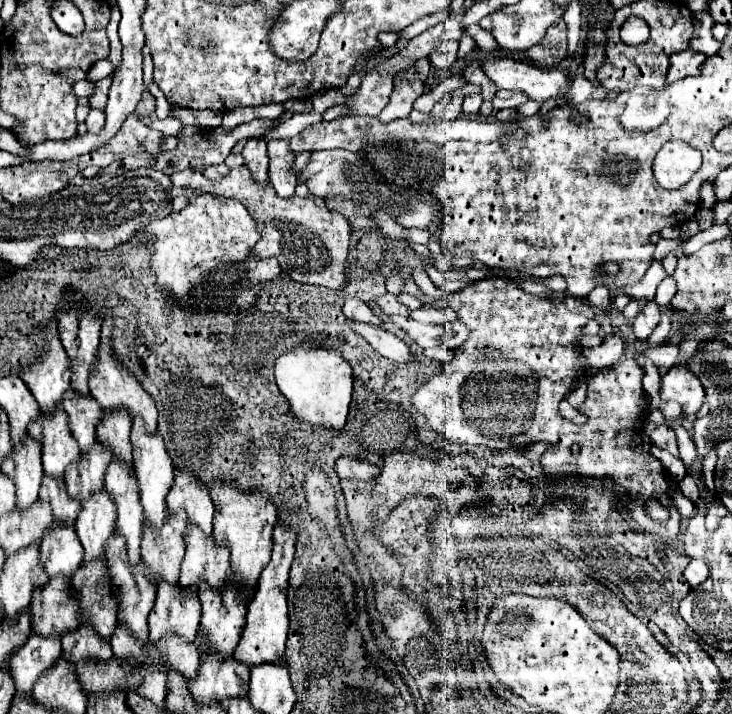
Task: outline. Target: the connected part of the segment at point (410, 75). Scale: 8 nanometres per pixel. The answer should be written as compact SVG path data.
M409 68L403 72L405 82L401 86L393 88L391 100L389 104L383 108L383 112L377 116L379 122L391 122L391 120L399 120L399 118L407 118L411 114L411 106L415 102L415 98L419 98L423 94L423 82L417 80L415 68Z

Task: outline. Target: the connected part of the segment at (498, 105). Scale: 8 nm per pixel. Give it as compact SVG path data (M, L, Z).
M497 90L495 98L493 98L493 108L495 110L503 110L503 108L515 108L519 104L527 102L525 94L519 92L507 92L507 90Z

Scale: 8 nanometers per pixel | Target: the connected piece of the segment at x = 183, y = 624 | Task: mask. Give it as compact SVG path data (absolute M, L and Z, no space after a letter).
M159 582L157 600L149 614L149 642L159 642L167 634L175 634L193 642L199 632L199 600L197 594L171 594L171 586Z

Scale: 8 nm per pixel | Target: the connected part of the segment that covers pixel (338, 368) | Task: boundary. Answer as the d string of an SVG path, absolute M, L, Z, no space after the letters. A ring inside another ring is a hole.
M303 344L301 348L283 354L275 362L275 380L299 420L313 428L343 430L351 402L353 376L351 366L341 358L339 352L309 348L307 344Z

